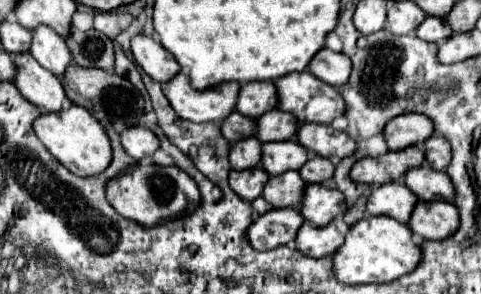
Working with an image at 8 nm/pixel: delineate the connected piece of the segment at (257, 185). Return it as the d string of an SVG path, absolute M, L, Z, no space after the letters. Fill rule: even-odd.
M256 166L256 168L248 168L248 170L232 170L230 172L230 186L232 190L242 198L242 200L256 200L258 196L262 196L262 190L264 190L264 182L268 182L270 174L262 168L262 166Z

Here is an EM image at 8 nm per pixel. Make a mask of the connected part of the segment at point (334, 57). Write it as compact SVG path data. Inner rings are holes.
M322 48L312 58L308 72L312 72L316 78L324 80L330 86L342 86L344 82L348 82L348 74L352 72L352 62L346 54Z

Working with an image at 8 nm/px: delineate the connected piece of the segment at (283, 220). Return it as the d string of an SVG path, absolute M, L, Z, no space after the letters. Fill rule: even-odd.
M272 208L248 228L248 240L256 250L272 250L292 242L302 224L296 208Z

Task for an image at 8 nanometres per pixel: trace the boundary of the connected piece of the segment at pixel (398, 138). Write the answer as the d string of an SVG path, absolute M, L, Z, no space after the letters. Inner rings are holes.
M400 114L386 124L384 136L390 144L390 150L404 150L426 142L434 134L434 124L424 114Z

